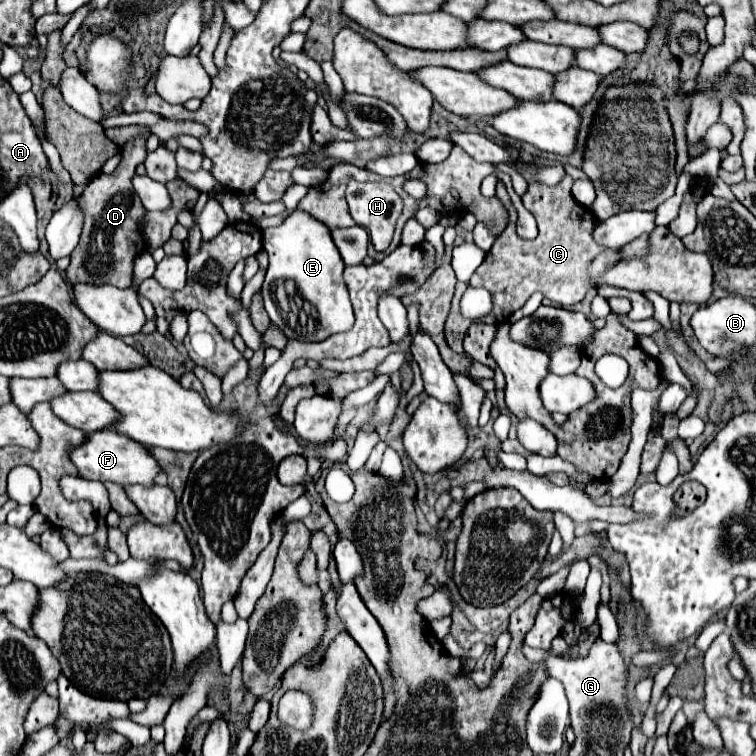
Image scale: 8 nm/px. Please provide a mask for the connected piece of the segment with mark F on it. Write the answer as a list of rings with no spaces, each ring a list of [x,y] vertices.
[[[97,431],[87,437],[83,445],[77,449],[71,449],[69,453],[71,461],[79,469],[81,477],[93,479],[93,481],[111,481],[121,487],[125,485],[155,485],[155,477],[163,471],[161,465],[153,459],[151,451],[145,445],[139,445],[137,441],[129,439],[127,435],[119,435],[117,431]]]

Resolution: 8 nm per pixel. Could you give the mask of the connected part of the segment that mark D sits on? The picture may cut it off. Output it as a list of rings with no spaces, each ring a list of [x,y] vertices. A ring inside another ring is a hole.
[[[145,137],[129,139],[121,149],[121,163],[117,165],[115,173],[93,177],[83,195],[79,197],[79,205],[81,209],[85,209],[85,223],[79,245],[71,253],[71,265],[67,269],[69,283],[91,281],[109,283],[115,287],[131,287],[133,261],[145,251],[145,241],[139,233],[139,223],[145,209],[131,185],[135,167],[147,157],[145,143]]]

